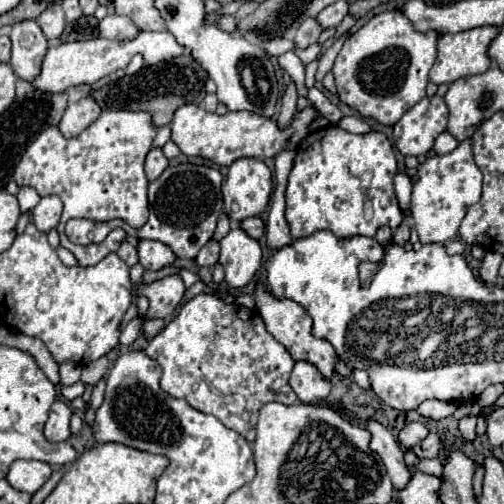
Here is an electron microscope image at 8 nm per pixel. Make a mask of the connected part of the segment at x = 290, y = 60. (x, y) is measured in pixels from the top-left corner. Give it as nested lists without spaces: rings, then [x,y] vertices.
[[[285,52],[279,56],[279,66],[291,76],[291,80],[297,84],[297,92],[301,96],[307,96],[307,88],[303,86],[303,78],[305,78],[305,66],[303,62],[293,54],[293,52]]]

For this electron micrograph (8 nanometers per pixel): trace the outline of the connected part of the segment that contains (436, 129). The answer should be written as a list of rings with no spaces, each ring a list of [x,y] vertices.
[[[441,96],[423,98],[393,126],[394,145],[403,156],[423,156],[447,128],[449,108]]]

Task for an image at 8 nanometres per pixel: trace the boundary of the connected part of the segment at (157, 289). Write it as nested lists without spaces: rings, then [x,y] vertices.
[[[175,274],[165,276],[163,280],[157,280],[149,286],[139,286],[139,294],[149,298],[149,310],[145,318],[169,318],[179,306],[185,294],[185,286],[183,280]]]

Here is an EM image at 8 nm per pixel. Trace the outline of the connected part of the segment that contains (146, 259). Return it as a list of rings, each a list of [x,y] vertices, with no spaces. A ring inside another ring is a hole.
[[[141,240],[139,242],[139,262],[145,270],[161,270],[175,262],[175,254],[169,246],[155,242],[155,240]]]

